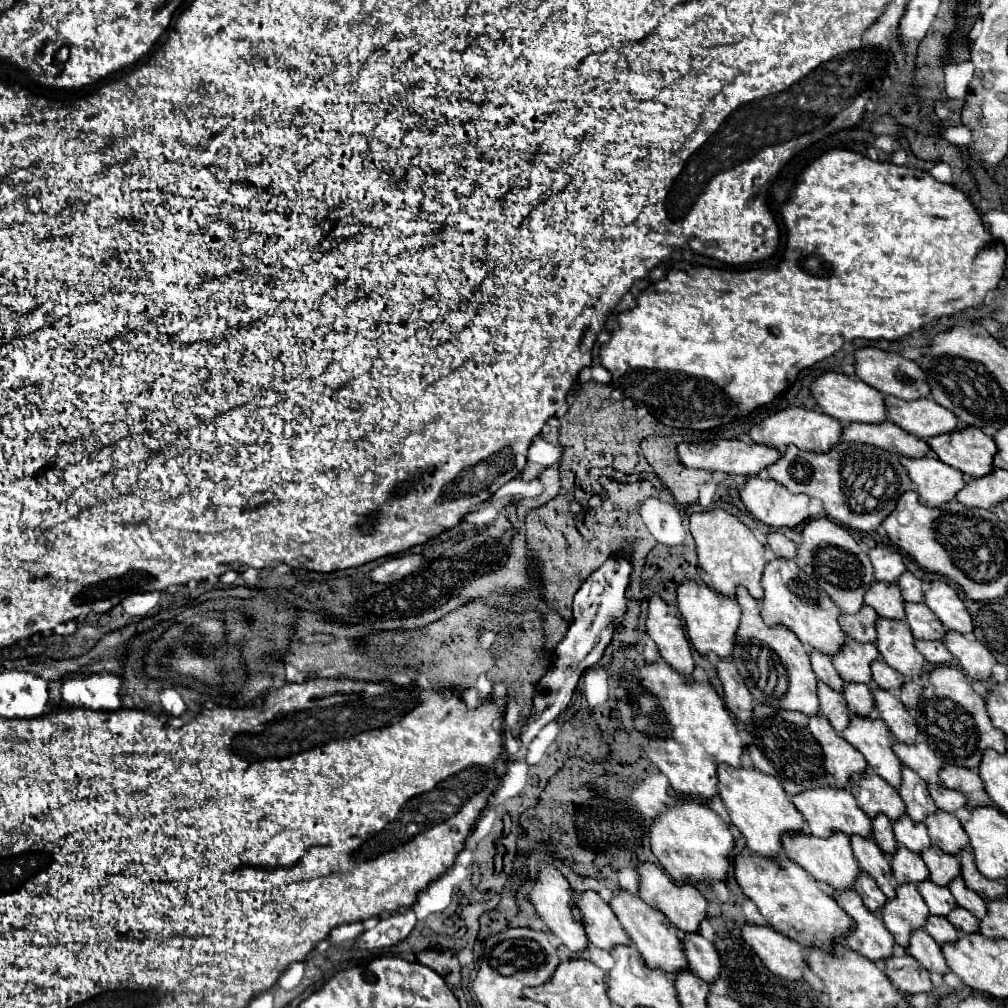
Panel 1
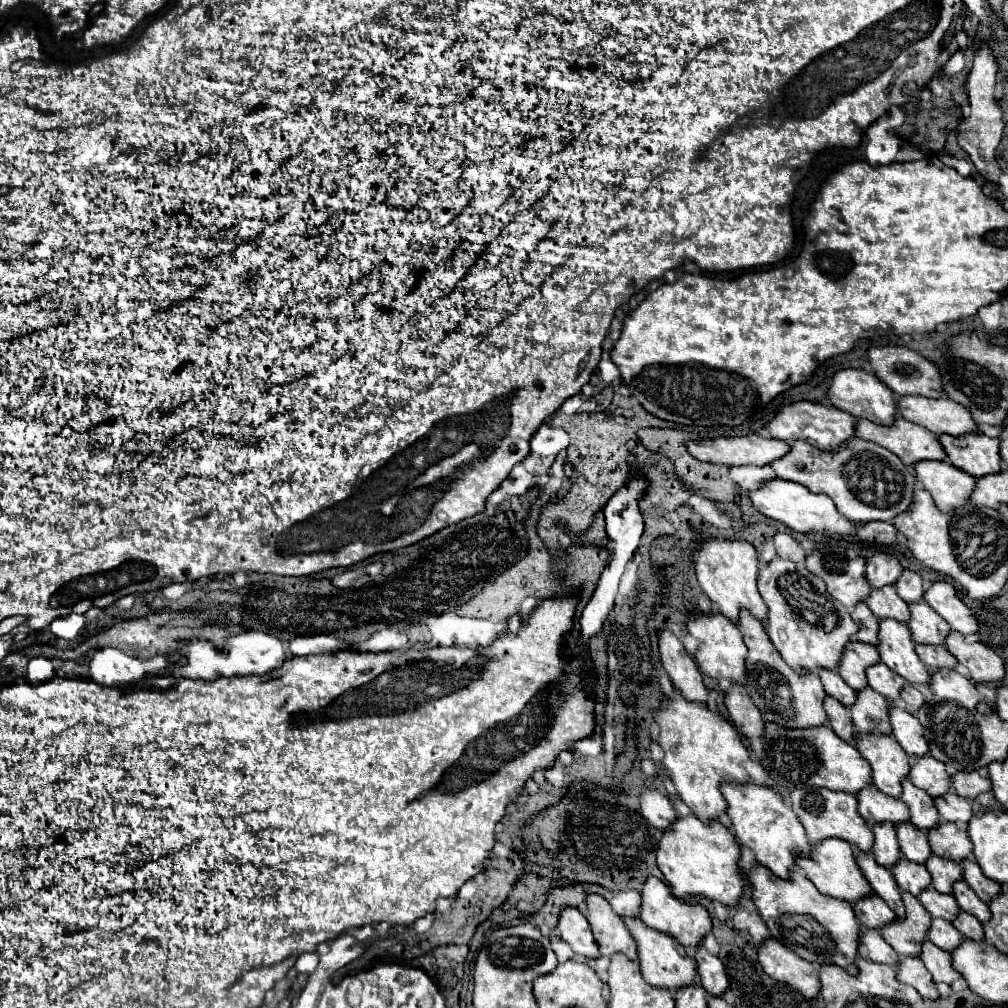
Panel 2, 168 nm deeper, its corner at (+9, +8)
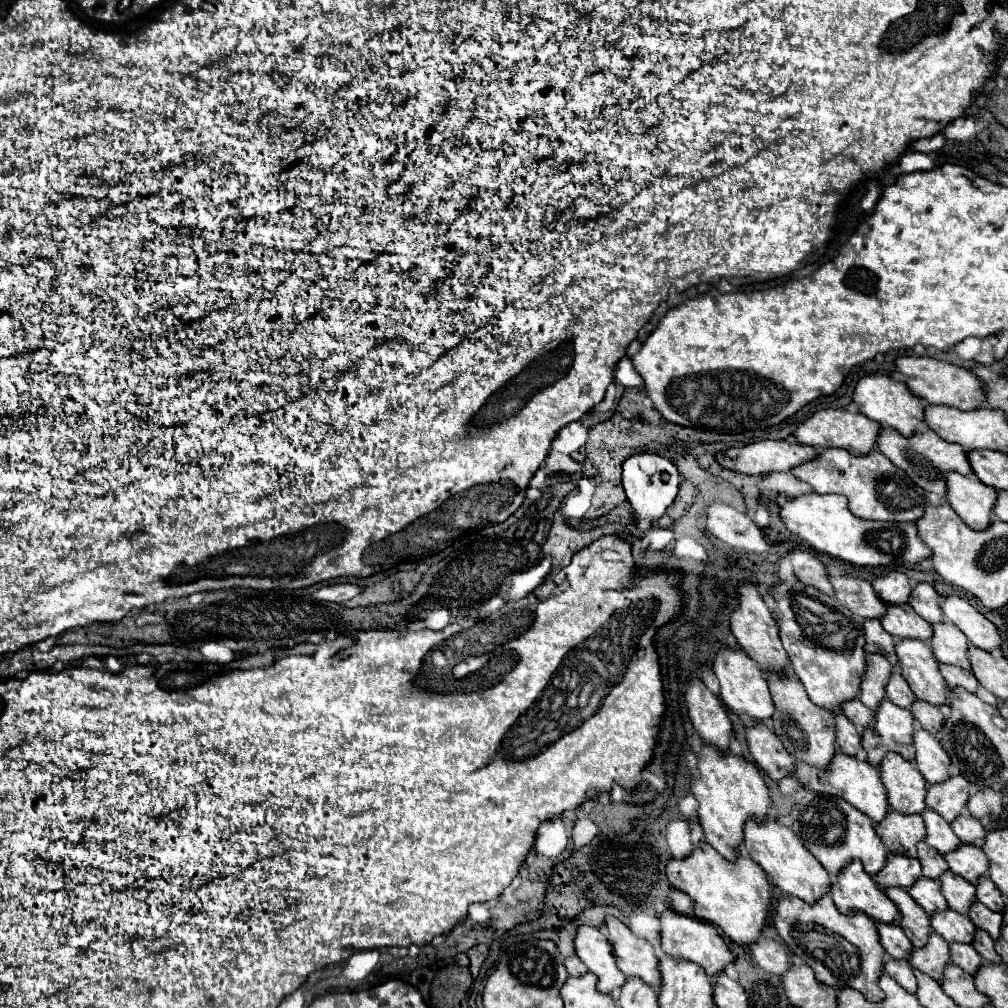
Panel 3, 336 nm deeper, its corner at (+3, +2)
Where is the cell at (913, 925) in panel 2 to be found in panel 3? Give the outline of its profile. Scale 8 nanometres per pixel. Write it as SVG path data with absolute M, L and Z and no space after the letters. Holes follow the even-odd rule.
M931 932L929 936L929 944L923 948L913 950L909 964L925 974L929 974L933 980L937 980L939 984L943 982L943 970L945 966L951 964L949 958L949 944L935 932Z

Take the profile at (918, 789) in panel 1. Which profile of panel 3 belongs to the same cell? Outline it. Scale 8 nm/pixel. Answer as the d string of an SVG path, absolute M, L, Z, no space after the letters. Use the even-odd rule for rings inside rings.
M929 808L923 810L921 816L923 816L925 826L927 826L927 838L925 838L925 842L931 848L935 848L941 854L947 854L947 852L955 850L961 844L961 840L955 836L955 832L951 832L951 826L941 816L937 816Z

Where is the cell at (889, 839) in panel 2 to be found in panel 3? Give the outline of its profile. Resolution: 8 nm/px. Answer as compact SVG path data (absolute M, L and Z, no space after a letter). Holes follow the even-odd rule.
M889 854L883 872L879 872L873 880L879 884L881 890L887 890L891 886L911 888L911 884L915 884L915 880L919 878L921 878L919 860L903 854Z

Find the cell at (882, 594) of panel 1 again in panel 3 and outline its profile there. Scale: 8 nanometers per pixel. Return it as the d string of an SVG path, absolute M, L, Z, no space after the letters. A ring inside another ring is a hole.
M909 604L889 606L887 614L881 618L881 624L897 640L901 638L929 640L933 636L933 626L925 622Z

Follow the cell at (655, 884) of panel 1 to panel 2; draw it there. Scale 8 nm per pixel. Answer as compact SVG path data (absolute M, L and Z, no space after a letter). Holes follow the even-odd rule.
M649 876L643 884L643 892L641 892L641 920L661 932L671 934L675 940L679 940L679 944L683 946L697 946L703 936L711 930L711 916L709 912L697 904L697 902L685 902L685 898L675 898L669 890L667 884L663 884L659 878Z

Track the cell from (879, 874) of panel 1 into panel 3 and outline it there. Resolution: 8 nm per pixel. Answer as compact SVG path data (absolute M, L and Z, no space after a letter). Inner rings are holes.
M887 888L885 894L895 902L895 906L901 912L901 928L907 934L907 938L911 940L911 944L915 948L923 948L929 940L931 934L931 916L927 912L923 912L923 908L919 908L919 904L915 904L915 900L911 900L911 896L907 894L907 890L903 888Z

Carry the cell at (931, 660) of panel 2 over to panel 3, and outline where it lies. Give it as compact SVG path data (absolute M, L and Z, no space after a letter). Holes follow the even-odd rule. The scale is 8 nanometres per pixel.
M939 664L939 670L941 670L941 674L943 674L943 678L945 678L945 682L949 684L951 690L965 688L971 694L977 692L979 682L977 682L977 678L971 670L963 670L959 666L949 666L949 664Z

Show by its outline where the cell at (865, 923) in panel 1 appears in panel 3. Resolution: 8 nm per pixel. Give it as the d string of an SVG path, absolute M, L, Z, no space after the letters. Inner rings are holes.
M889 960L885 964L885 974L889 974L893 980L897 980L907 992L917 992L917 980L913 976L913 968L905 960Z

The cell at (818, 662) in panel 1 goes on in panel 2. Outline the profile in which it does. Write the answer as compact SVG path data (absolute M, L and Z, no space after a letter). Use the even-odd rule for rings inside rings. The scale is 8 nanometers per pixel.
M817 670L823 686L825 686L825 692L833 698L837 698L843 706L851 706L855 702L855 690L851 690L843 678L837 674L837 670Z

